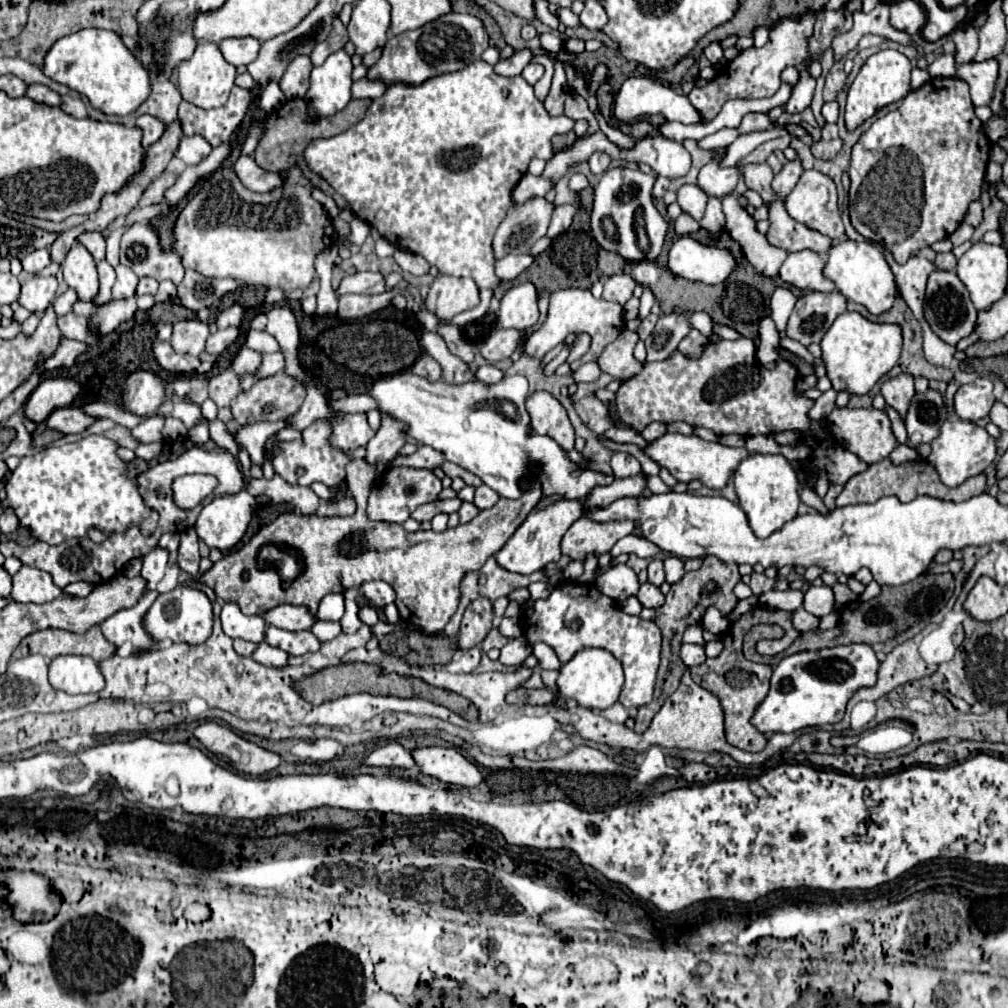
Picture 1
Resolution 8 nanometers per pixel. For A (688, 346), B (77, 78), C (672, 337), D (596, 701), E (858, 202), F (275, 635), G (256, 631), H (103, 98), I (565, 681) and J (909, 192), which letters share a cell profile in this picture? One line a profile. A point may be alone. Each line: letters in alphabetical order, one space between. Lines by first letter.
A
B H
C
D I
E J
F
G

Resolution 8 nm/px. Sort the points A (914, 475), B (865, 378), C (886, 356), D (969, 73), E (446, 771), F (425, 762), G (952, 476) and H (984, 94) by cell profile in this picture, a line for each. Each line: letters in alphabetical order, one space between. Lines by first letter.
A
B C
D H
E F
G

